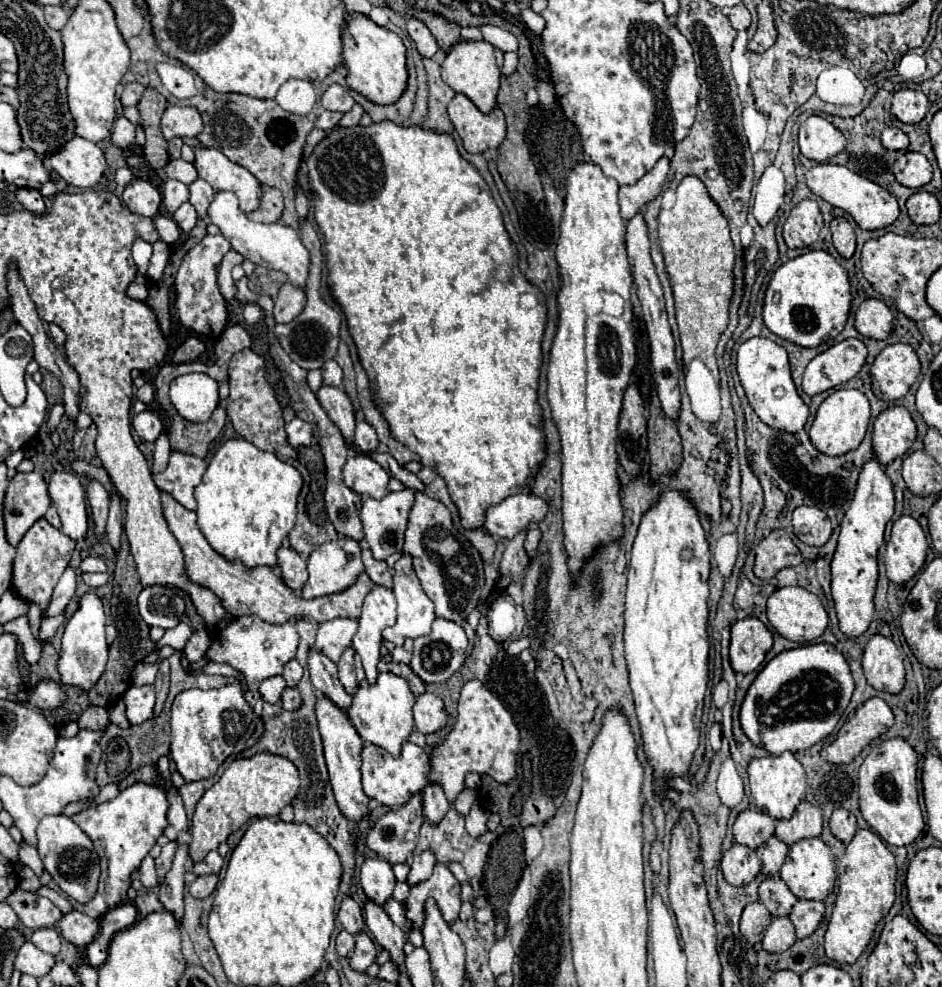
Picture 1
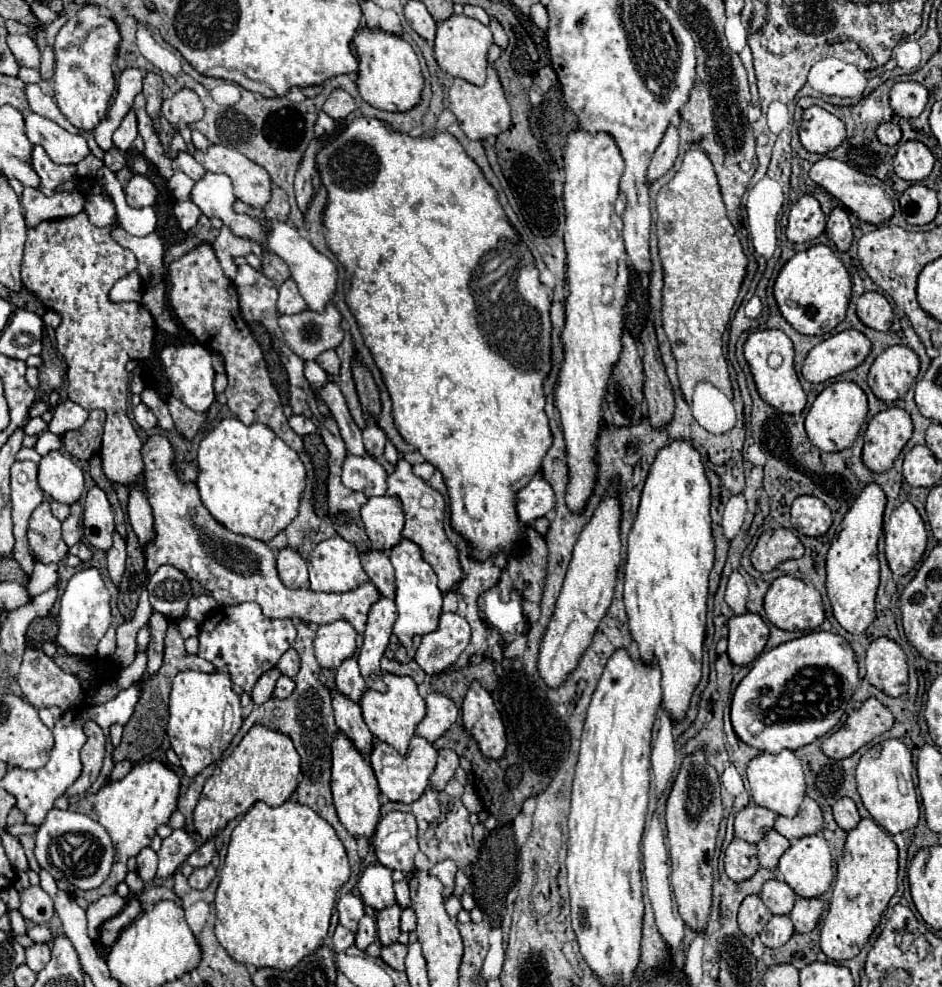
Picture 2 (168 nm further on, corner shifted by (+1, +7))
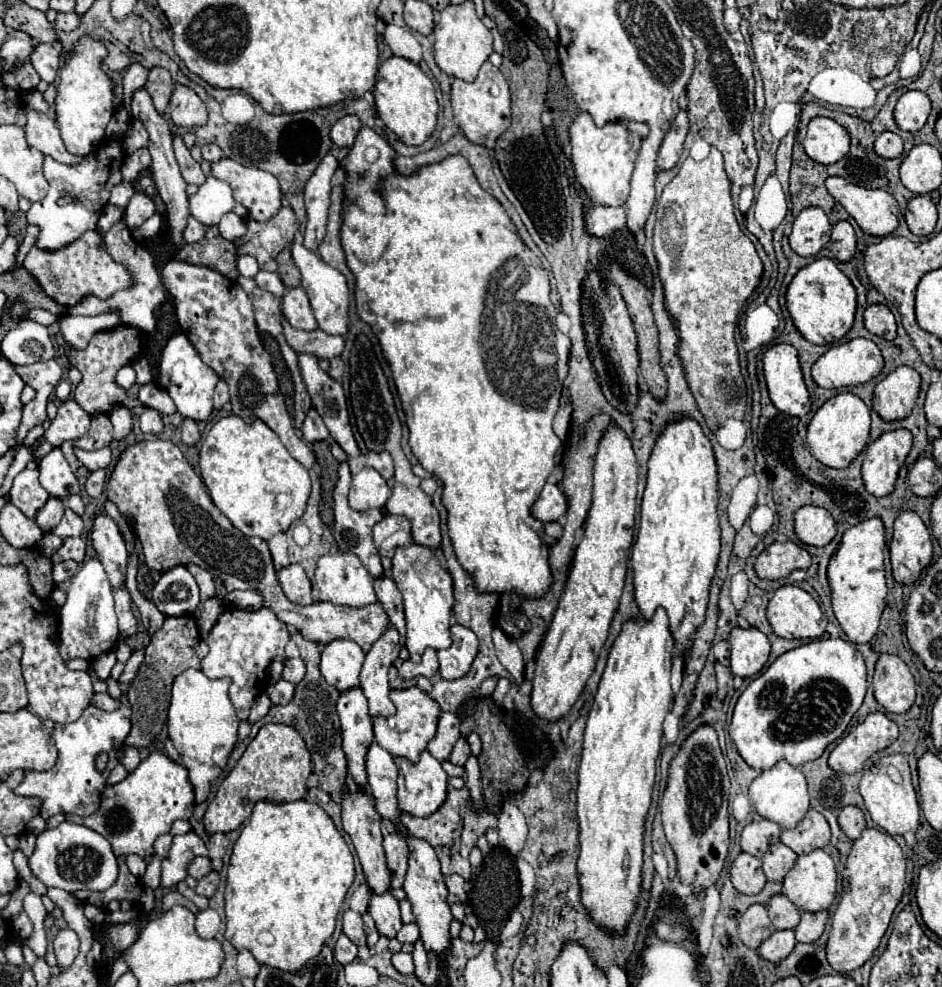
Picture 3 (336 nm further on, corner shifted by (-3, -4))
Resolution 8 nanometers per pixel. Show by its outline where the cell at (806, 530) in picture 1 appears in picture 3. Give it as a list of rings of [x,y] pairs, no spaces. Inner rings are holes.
[[[803,506],[795,512],[795,532],[803,544],[827,546],[837,534],[837,524],[825,508]]]

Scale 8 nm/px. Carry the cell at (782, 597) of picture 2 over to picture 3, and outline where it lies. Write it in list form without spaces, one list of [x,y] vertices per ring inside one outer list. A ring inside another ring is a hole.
[[[781,586],[769,600],[767,618],[781,638],[815,640],[825,634],[827,618],[817,600],[797,586]]]

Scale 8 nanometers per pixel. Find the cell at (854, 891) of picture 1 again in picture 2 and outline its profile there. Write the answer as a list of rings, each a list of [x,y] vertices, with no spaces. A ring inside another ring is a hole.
[[[861,819],[859,825],[853,831],[849,831],[843,849],[843,859],[837,863],[837,881],[835,881],[829,913],[821,929],[823,953],[833,961],[853,959],[861,951],[861,947],[869,941],[875,927],[879,925],[881,915],[887,909],[887,903],[895,895],[895,891],[897,891],[897,845],[891,839],[891,835],[883,827],[879,827],[873,819]]]

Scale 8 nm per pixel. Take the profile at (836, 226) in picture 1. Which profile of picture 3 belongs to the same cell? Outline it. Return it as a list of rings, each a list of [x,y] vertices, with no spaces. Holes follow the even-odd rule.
[[[837,222],[833,226],[829,250],[839,262],[849,262],[855,256],[855,232],[849,222]]]

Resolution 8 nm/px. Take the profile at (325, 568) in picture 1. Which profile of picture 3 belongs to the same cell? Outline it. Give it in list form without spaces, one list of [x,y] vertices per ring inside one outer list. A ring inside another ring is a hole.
[[[355,554],[321,556],[315,570],[319,600],[343,606],[367,606],[377,600],[369,572]]]

